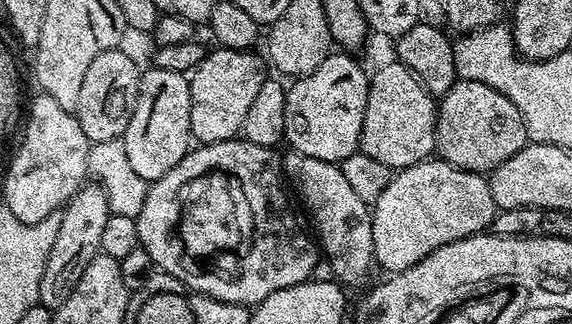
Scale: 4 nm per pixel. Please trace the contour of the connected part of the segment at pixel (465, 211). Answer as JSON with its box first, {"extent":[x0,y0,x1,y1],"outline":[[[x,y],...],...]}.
{"extent":[370,160,496,274],"outline":[[[425,160],[407,166],[405,170],[393,173],[390,184],[386,184],[386,192],[378,196],[370,210],[375,265],[388,270],[384,272],[400,274],[406,268],[418,264],[418,260],[430,256],[430,252],[442,248],[442,244],[454,244],[454,240],[485,233],[491,227],[496,212],[494,196],[490,196],[490,184],[485,175],[451,166],[443,160]]]}

